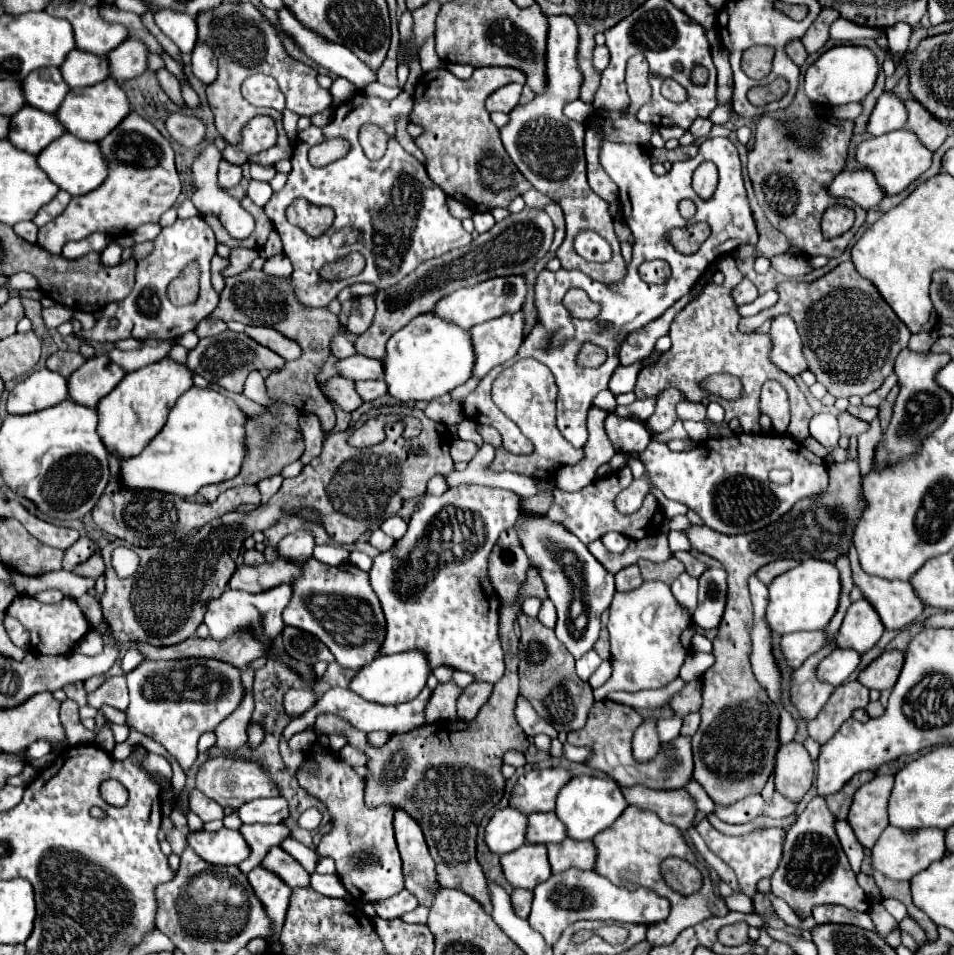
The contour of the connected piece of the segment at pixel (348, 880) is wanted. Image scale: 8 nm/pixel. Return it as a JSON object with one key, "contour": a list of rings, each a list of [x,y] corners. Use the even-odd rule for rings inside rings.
{"contour":[[[313,745],[305,753],[307,759],[319,761],[319,773],[297,773],[299,785],[319,799],[331,817],[331,831],[321,837],[317,845],[319,855],[329,855],[335,861],[337,875],[349,895],[353,899],[361,899],[365,903],[377,903],[387,899],[403,889],[403,873],[401,873],[401,857],[393,837],[393,813],[391,805],[381,805],[369,809],[363,803],[363,777],[359,777],[345,761],[339,761],[327,749]]]}

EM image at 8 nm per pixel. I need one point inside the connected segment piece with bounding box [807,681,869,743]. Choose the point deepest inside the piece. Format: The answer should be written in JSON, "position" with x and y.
{"position":[846,698]}

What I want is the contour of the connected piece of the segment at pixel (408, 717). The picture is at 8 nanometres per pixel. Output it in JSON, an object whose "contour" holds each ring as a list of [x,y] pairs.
{"contour":[[[333,687],[329,689],[321,699],[319,699],[314,707],[303,714],[301,717],[292,720],[284,729],[283,736],[286,740],[290,740],[291,737],[307,729],[307,727],[314,725],[316,717],[320,713],[333,713],[341,719],[345,719],[347,723],[351,723],[355,729],[359,731],[387,731],[389,735],[393,733],[407,733],[411,731],[413,727],[421,727],[425,721],[423,721],[423,705],[427,703],[427,697],[431,695],[431,689],[425,687],[417,699],[409,701],[409,703],[401,703],[401,705],[371,705],[367,701],[363,701],[361,697],[355,697],[355,693],[351,693],[349,689],[341,689],[341,687]]]}

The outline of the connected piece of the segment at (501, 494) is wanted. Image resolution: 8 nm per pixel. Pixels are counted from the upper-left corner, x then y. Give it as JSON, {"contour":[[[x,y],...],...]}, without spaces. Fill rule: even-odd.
{"contour":[[[459,485],[459,487],[451,487],[441,497],[425,495],[415,505],[415,511],[411,515],[409,529],[407,529],[405,537],[399,539],[391,551],[379,553],[373,559],[373,567],[369,571],[369,575],[371,575],[371,587],[373,587],[373,591],[377,593],[377,597],[381,601],[381,607],[383,607],[383,613],[385,613],[385,621],[387,621],[385,641],[383,641],[383,645],[377,651],[377,657],[381,657],[381,655],[393,655],[393,653],[403,653],[403,651],[421,651],[421,653],[427,653],[425,657],[427,657],[429,671],[433,671],[439,665],[447,665],[447,667],[453,667],[457,671],[465,671],[465,673],[473,675],[475,681],[487,681],[487,683],[499,681],[499,677],[503,675],[503,669],[505,669],[505,665],[503,665],[503,651],[501,651],[501,643],[499,643],[499,635],[497,635],[497,617],[495,617],[495,613],[499,613],[501,601],[495,595],[495,589],[493,589],[493,585],[489,581],[489,575],[487,575],[487,557],[489,557],[489,553],[491,553],[491,549],[493,549],[499,533],[505,531],[505,529],[509,529],[509,527],[513,527],[515,521],[517,521],[517,515],[519,515],[519,497],[513,491],[495,489],[495,487],[483,487],[483,485]]]}

